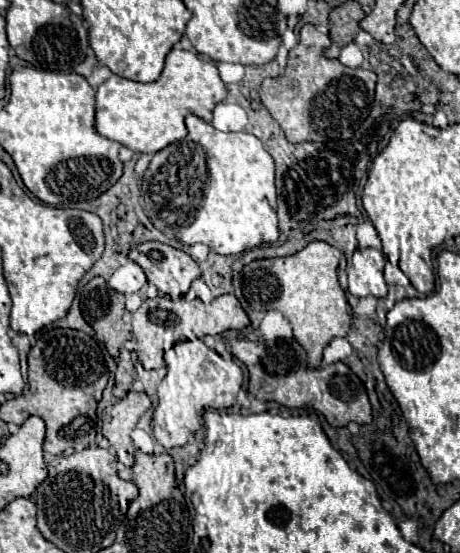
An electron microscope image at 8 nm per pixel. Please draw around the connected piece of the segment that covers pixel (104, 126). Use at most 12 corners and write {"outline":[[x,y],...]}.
{"outline":[[173,48],[155,82],[97,88],[101,136],[155,154],[227,98],[215,62]]}

